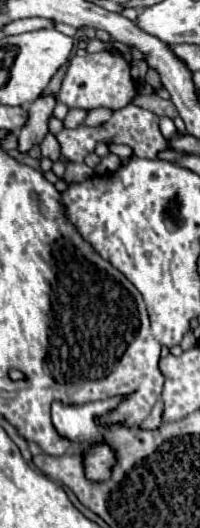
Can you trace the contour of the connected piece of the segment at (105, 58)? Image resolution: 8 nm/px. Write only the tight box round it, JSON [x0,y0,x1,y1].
[60,50,136,110]

